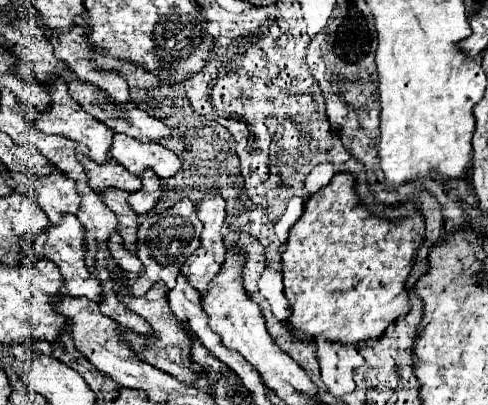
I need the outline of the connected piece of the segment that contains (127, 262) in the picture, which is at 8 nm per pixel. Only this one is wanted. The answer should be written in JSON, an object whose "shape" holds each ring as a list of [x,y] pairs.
{"shape":[[[118,232],[112,234],[112,238],[110,238],[110,242],[108,242],[108,248],[110,248],[112,258],[116,260],[116,264],[118,264],[122,270],[132,272],[132,274],[136,274],[136,276],[142,274],[142,262],[140,262],[132,252],[128,252],[128,250],[124,248],[122,236],[120,236]]]}

